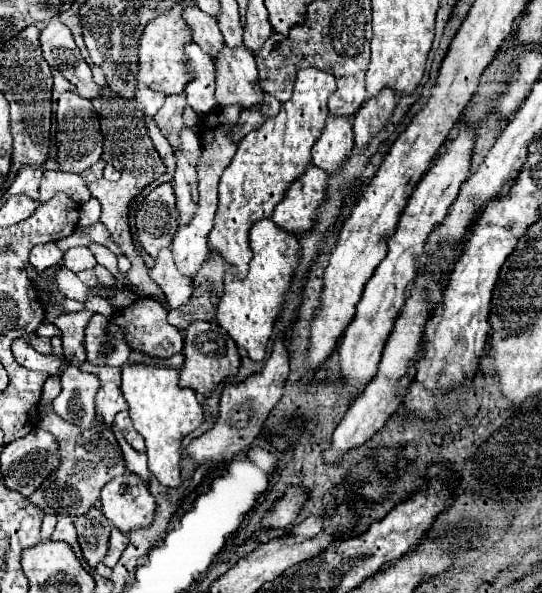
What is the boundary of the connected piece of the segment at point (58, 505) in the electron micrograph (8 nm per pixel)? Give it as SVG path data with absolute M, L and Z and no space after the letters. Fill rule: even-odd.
M51 375L47 379L45 387L43 387L41 401L47 401L47 413L39 419L39 427L55 435L55 439L59 443L61 463L51 473L51 477L47 477L43 481L43 485L31 493L29 501L33 505L37 505L39 509L43 509L45 513L55 513L55 515L83 515L83 513L87 513L89 507L93 507L97 503L101 487L111 477L115 477L119 473L125 473L129 469L129 471L135 471L135 475L143 477L143 481L149 481L151 479L151 471L147 467L147 455L141 453L141 451L135 451L131 445L127 445L127 441L123 439L121 431L115 429L115 425L107 427L107 425L95 421L89 429L83 429L83 427L77 427L77 425L67 423L61 417L57 417L53 413L53 409L51 409L49 403L59 395L59 391L61 391L59 377L53 377ZM121 451L123 451L123 455L121 455ZM123 457L125 457L125 461L123 461Z

